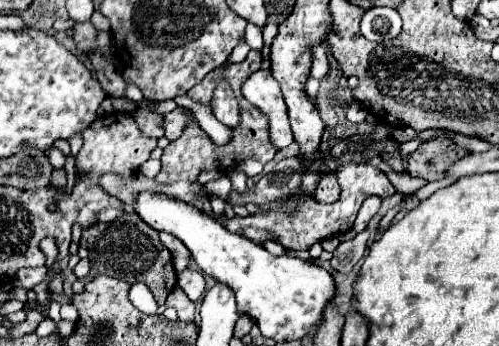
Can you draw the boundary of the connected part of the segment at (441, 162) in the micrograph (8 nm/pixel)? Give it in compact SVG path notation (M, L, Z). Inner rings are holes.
M436 137L436 139L424 141L414 153L408 155L410 175L422 177L422 179L428 179L428 181L442 179L446 167L466 153L468 153L468 149L456 147L446 137Z

